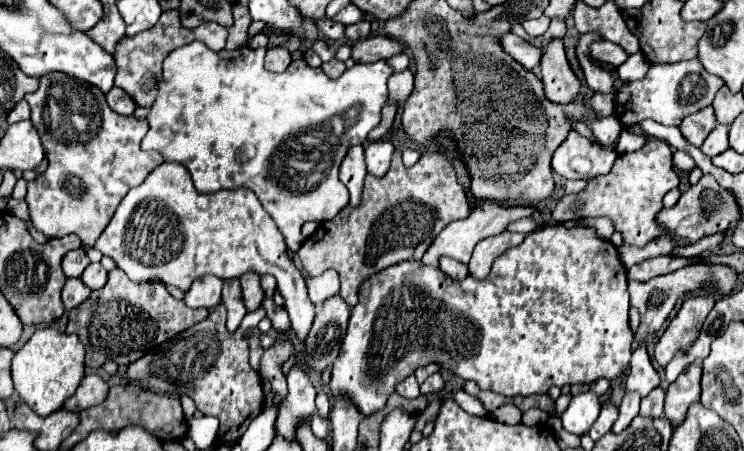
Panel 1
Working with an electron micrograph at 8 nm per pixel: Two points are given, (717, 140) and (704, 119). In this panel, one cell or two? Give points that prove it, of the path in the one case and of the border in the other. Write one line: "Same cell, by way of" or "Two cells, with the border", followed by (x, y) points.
Two cells, with the border (699, 147), (701, 144), (704, 144), (711, 130), (718, 123)

